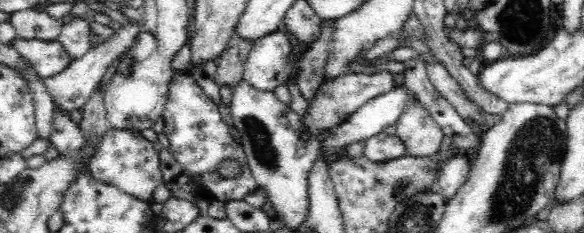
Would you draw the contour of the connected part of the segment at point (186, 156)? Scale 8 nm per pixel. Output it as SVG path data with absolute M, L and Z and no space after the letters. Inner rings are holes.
M173 69L171 80L168 84L167 104L164 106L161 122L158 125L163 125L161 132L168 137L168 141L170 142L168 149L174 156L174 159L182 164L188 172L196 174L198 178L201 178L201 185L207 188L217 200L242 200L248 192L256 190L257 182L251 173L243 146L236 144L232 134L230 134L230 127L218 111L217 104L210 96L204 93L204 90L198 86L196 80L191 78L189 71L178 72ZM224 159L234 159L240 162L242 169L237 178L222 179L216 173L218 164Z

